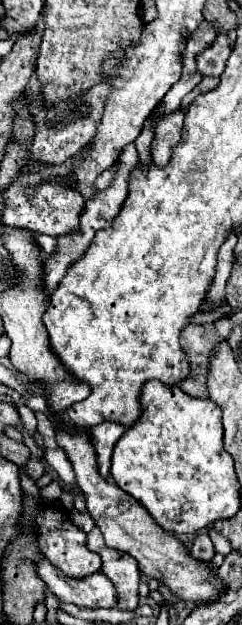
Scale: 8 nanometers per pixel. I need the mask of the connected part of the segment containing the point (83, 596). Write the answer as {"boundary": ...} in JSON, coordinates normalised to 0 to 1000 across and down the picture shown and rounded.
{"boundary":[[[202,894],[145,901],[145,910],[252,965],[310,965],[326,971],[475,971],[475,939],[417,914],[360,920],[351,926],[302,926],[211,904]]]}

